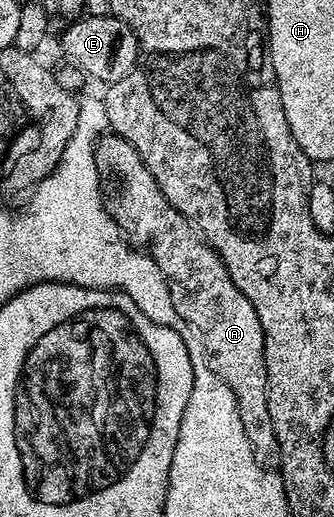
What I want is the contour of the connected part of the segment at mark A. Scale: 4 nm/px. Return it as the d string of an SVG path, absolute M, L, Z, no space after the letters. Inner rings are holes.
M106 133L97 141L95 163L99 173L101 199L107 213L132 246L144 249L159 265L175 301L175 313L197 332L203 341L209 369L218 375L234 394L243 430L250 441L255 461L267 470L281 466L281 450L271 425L271 409L267 409L267 365L263 329L255 305L239 293L235 281L227 273L221 258L201 238L196 227L167 201L159 189L151 169L143 165L135 145L123 137Z

